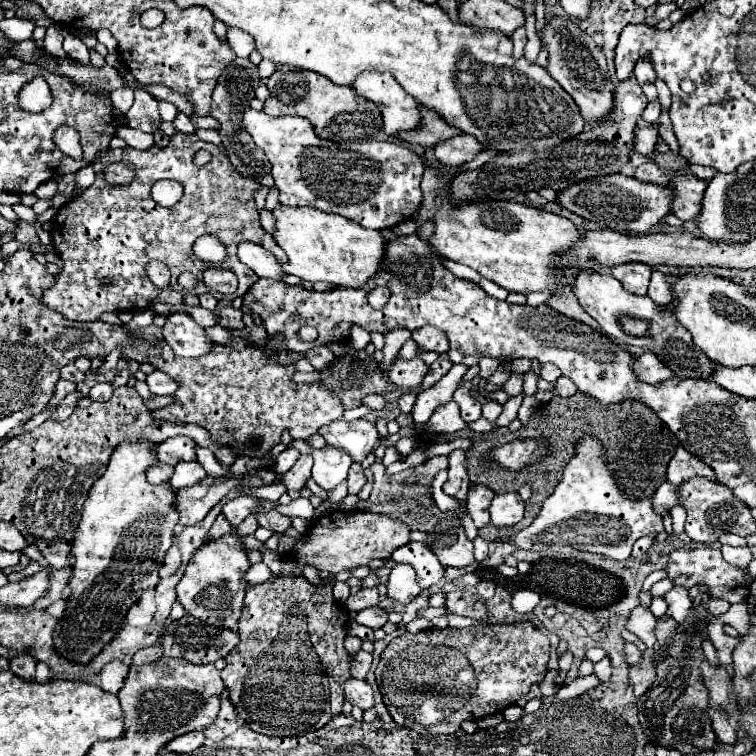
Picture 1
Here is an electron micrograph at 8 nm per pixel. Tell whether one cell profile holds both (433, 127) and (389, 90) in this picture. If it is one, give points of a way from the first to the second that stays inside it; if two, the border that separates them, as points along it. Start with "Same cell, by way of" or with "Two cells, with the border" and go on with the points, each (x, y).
Two cells, with the border (396, 135), (400, 133), (408, 133), (408, 131), (418, 130), (422, 128), (423, 117), (420, 111), (420, 106)

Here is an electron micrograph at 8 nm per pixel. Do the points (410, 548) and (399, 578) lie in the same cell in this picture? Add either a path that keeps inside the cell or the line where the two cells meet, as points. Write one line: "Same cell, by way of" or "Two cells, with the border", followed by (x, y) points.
Two cells, with the border (396, 563), (407, 563), (413, 566), (417, 573), (418, 583), (420, 584), (420, 587), (423, 590)

